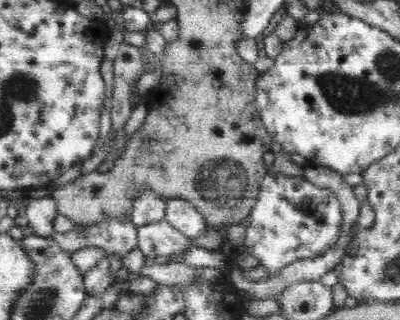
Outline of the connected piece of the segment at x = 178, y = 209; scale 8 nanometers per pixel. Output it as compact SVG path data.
M179 197L167 198L164 219L187 237L199 237L205 233L203 214L199 213L188 200Z

